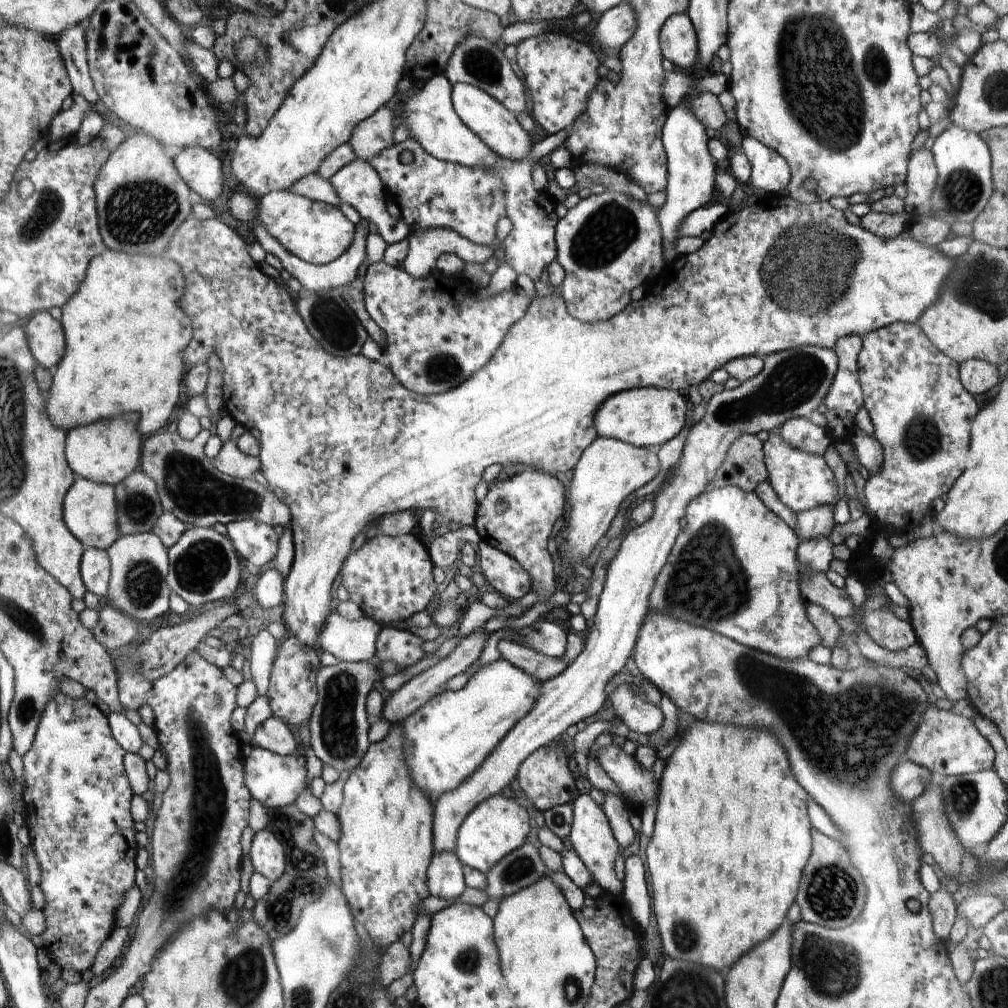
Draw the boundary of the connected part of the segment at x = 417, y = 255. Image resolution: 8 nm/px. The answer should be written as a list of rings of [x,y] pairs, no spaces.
[[[440,227],[411,231],[407,239],[409,251],[401,266],[414,278],[422,278],[435,270],[435,260],[442,253],[454,253],[464,262],[482,264],[496,255],[495,246],[477,245],[455,230]]]

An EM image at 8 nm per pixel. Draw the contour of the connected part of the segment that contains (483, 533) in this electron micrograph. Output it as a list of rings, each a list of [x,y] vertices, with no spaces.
[[[526,470],[506,480],[495,480],[489,485],[485,498],[477,503],[474,527],[478,531],[481,540],[505,552],[516,562],[520,563],[520,566],[530,575],[531,591],[538,594],[540,601],[547,601],[556,592],[553,564],[551,556],[547,551],[547,544],[550,542],[548,539],[552,526],[564,514],[564,506],[566,506],[566,496],[564,495],[562,481],[554,477],[554,475],[535,470]]]

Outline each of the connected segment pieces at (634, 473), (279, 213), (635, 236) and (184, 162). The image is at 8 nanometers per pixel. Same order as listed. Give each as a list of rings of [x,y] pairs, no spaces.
[[[598,436],[586,447],[573,471],[570,490],[572,510],[566,541],[570,564],[583,564],[582,559],[592,552],[600,538],[610,528],[610,523],[619,512],[622,502],[660,472],[660,463],[657,454],[646,448],[615,438]]]
[[[273,191],[259,200],[259,221],[282,246],[307,263],[325,265],[349,249],[355,233],[355,221],[345,216],[345,209],[315,201],[290,191]]]
[[[613,191],[580,199],[555,226],[557,261],[565,272],[559,292],[566,310],[574,318],[586,322],[605,321],[622,312],[632,300],[632,289],[647,285],[650,274],[661,272],[664,264],[661,256],[662,240],[660,223],[652,207]]]
[[[194,145],[173,151],[173,162],[196,199],[212,202],[222,194],[222,162],[214,153]]]

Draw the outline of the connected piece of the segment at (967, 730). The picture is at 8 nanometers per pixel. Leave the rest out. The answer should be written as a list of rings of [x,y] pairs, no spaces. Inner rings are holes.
[[[929,706],[922,722],[911,738],[904,758],[926,767],[936,777],[965,775],[992,769],[995,761],[993,746],[978,732],[968,717]]]

